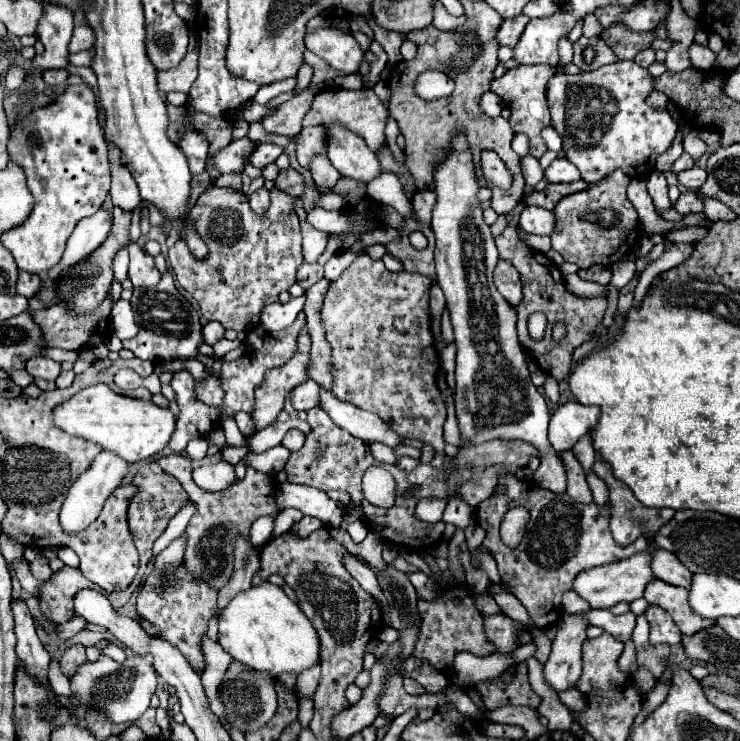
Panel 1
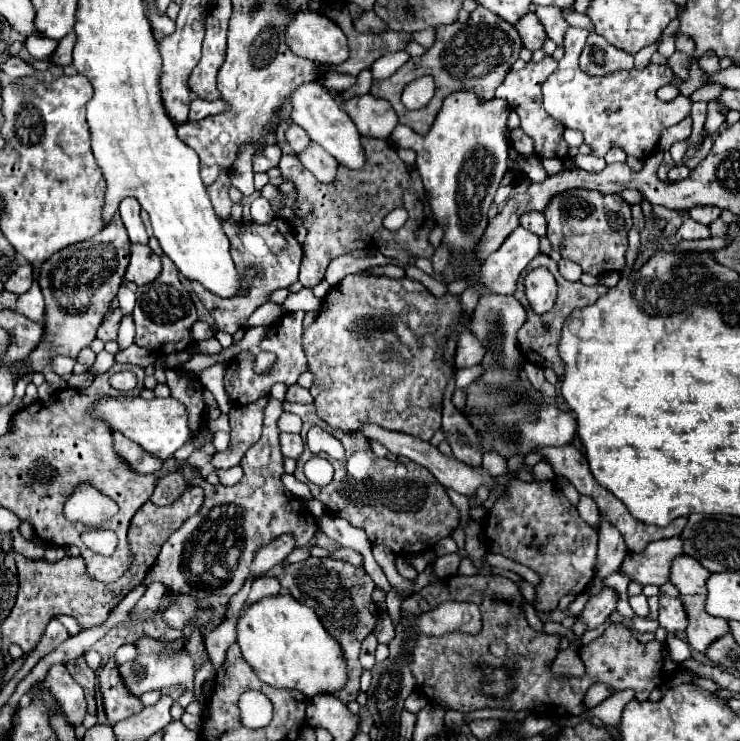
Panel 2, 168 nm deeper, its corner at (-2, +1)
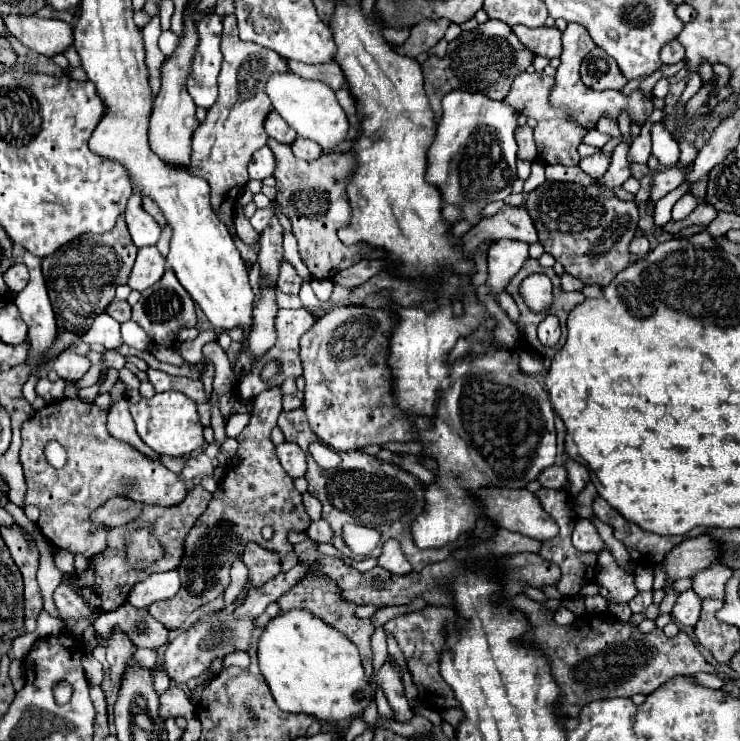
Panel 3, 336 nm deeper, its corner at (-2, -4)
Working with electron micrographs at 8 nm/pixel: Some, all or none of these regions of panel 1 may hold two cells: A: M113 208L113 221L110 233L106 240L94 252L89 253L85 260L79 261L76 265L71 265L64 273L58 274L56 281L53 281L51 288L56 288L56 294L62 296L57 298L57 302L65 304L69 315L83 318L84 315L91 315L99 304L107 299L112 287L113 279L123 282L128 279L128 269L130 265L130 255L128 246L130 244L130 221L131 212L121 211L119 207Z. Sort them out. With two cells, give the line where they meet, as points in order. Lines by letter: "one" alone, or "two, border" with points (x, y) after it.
A: two, border (127, 246), (124, 245), (113, 256), (111, 261), (113, 278)

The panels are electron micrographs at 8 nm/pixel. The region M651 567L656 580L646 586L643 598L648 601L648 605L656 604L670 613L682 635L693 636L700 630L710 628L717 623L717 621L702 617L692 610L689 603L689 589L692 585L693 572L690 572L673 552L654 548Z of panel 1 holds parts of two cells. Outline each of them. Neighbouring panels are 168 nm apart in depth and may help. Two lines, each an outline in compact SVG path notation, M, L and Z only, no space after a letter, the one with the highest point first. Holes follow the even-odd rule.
M654 548L651 567L656 579L667 582L671 586L691 588L693 572L690 572L673 552Z
M656 579L646 586L643 598L648 601L648 605L656 604L670 613L682 635L693 636L700 630L710 628L717 623L692 610L687 588L671 586L667 582Z

